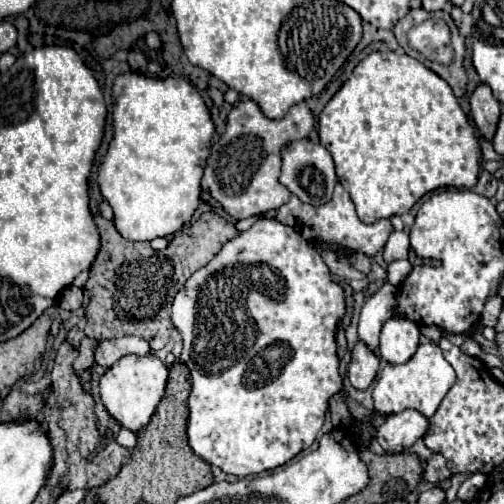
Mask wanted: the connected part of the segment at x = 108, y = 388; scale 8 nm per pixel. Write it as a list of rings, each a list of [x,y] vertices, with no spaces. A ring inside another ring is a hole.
[[[153,354],[125,356],[101,376],[101,382],[99,382],[101,400],[107,408],[107,412],[117,420],[119,426],[137,434],[139,430],[143,430],[149,424],[159,400],[163,398],[167,376],[169,376],[167,366]]]

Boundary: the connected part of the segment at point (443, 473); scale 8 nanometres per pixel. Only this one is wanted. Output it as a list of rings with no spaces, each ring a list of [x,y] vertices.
[[[433,454],[433,456],[427,460],[425,470],[423,470],[423,478],[425,478],[427,482],[431,482],[431,484],[437,484],[437,482],[441,482],[441,480],[451,478],[451,472],[449,472],[449,468],[447,468],[447,464],[445,464],[445,458],[443,458],[441,454]]]

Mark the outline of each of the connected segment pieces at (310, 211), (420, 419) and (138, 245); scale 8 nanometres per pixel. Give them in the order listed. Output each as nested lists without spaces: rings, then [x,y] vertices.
[[[337,182],[335,186],[335,194],[331,198],[331,202],[319,206],[319,208],[309,208],[309,204],[301,202],[297,196],[293,196],[287,204],[283,204],[279,210],[277,210],[277,220],[283,222],[283,224],[291,224],[291,214],[295,216],[295,220],[309,228],[311,230],[311,236],[317,238],[317,240],[325,240],[329,244],[339,244],[341,248],[347,248],[347,250],[353,250],[353,252],[363,252],[367,256],[373,256],[377,254],[383,246],[385,246],[385,240],[389,238],[389,234],[393,232],[391,228],[391,222],[387,218],[381,218],[373,224],[365,224],[359,220],[357,212],[355,212],[355,206],[349,198],[349,194],[345,192],[345,188]]]
[[[407,408],[397,414],[389,414],[387,420],[377,428],[377,440],[387,452],[401,452],[417,438],[421,438],[429,428],[429,418],[419,410]]]
[[[205,212],[197,222],[193,222],[191,226],[183,228],[181,232],[175,234],[175,242],[169,242],[169,246],[161,252],[155,252],[149,242],[131,242],[125,240],[113,222],[105,220],[99,214],[95,216],[95,224],[99,228],[101,234],[101,248],[99,254],[91,266],[91,276],[85,284],[85,288],[89,288],[91,298],[89,304],[85,308],[85,318],[87,318],[87,326],[85,326],[85,334],[97,340],[105,340],[105,338],[121,338],[121,336],[141,336],[149,342],[149,346],[153,350],[163,348],[169,338],[171,338],[171,330],[173,330],[173,322],[171,322],[171,302],[173,296],[185,286],[187,278],[201,266],[205,266],[221,248],[225,242],[233,240],[239,232],[235,228],[233,222],[225,220],[223,216],[215,214],[215,212]]]

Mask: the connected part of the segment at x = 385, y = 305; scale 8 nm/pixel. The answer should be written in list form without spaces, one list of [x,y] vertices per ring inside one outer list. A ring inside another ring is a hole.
[[[385,282],[361,308],[361,318],[359,318],[359,338],[377,352],[379,344],[379,334],[383,324],[395,316],[397,308],[397,288],[389,282]]]

